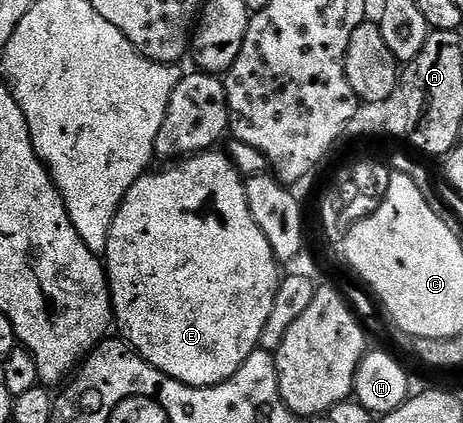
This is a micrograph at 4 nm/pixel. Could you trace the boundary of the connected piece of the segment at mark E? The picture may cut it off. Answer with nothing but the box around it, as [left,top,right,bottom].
[102,152,282,389]

